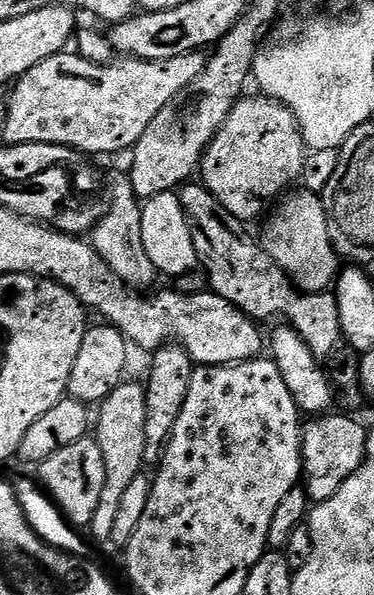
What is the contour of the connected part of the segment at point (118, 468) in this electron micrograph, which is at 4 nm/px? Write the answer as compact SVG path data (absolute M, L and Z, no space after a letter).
M124 380L120 382L117 389L111 393L103 402L98 403L97 410L99 410L99 418L97 414L97 421L93 426L93 437L95 439L95 443L99 445L101 448L101 456L105 456L105 488L101 491L101 501L97 504L97 512L93 512L93 520L91 521L89 527L89 533L92 534L93 537L96 538L99 542L104 542L104 544L110 543L111 533L113 532L113 523L115 518L117 517L117 511L121 504L121 499L123 497L124 492L126 492L129 488L129 484L132 482L134 478L136 478L139 473L144 469L145 463L143 460L143 453L145 452L145 390L142 385L139 386L135 382L130 382L130 380Z

